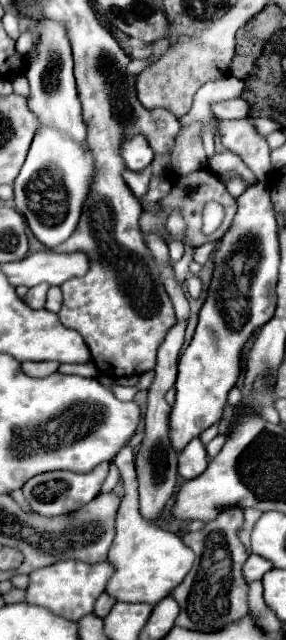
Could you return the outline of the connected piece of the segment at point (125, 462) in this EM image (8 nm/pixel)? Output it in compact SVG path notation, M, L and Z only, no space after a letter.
M126 446L114 458L114 464L118 466L124 480L124 498L118 510L116 538L108 552L108 562L114 566L114 574L110 576L104 592L120 602L156 604L182 582L182 578L192 568L194 556L176 534L158 528L138 512L138 482L133 449Z

